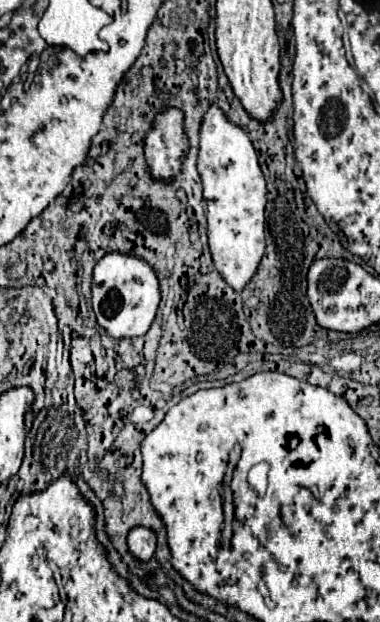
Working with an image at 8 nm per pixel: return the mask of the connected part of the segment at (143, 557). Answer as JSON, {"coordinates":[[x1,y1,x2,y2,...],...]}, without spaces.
{"coordinates":[[132,528,128,534,128,550,140,562,148,562,156,548,156,536,148,528]]}

